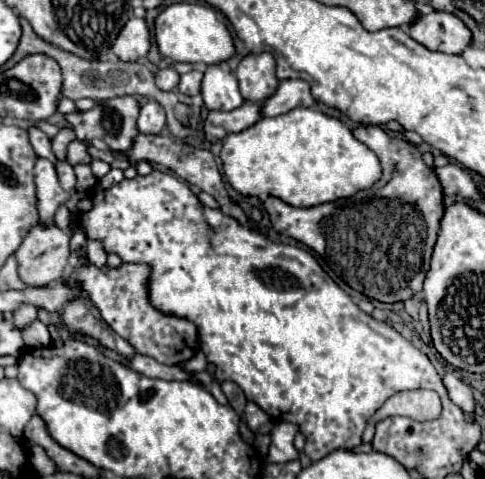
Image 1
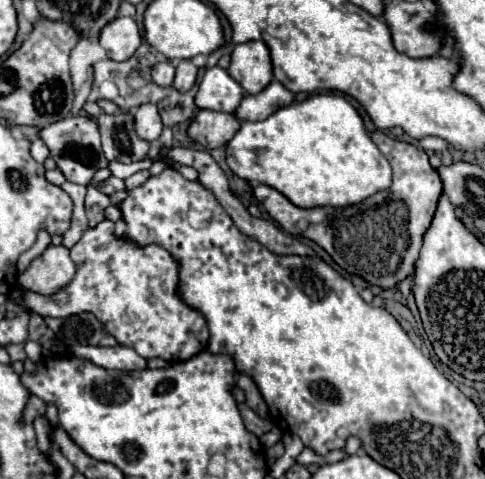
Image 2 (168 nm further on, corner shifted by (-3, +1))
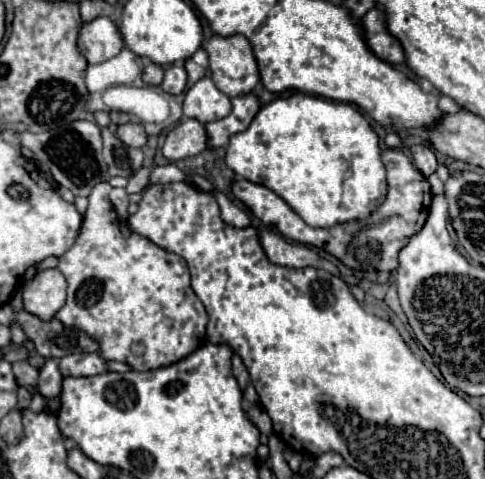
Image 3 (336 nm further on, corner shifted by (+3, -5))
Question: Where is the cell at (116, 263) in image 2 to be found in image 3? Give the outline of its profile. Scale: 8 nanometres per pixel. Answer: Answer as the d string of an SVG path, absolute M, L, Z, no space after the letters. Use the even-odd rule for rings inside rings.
M108 182L94 186L80 234L74 246L60 256L58 268L70 278L70 288L66 304L54 318L66 326L86 330L100 342L102 358L108 362L120 360L138 372L170 366L204 344L208 314L190 288L186 262L178 254L166 252L148 238L134 234L110 206L110 190ZM136 344L142 344L140 354L134 352Z

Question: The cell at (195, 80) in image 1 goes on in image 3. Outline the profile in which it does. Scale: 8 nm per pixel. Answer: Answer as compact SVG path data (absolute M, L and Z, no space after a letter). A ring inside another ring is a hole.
M176 62L176 64L172 64L172 66L166 68L164 82L160 86L168 94L180 94L180 92L186 90L186 78L188 78L188 74L186 74L184 64Z

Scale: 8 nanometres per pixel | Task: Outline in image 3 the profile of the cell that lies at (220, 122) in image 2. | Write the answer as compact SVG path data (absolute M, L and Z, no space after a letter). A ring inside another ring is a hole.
M188 118L172 128L162 146L162 154L170 160L182 160L188 156L196 156L208 148L208 132L202 122Z

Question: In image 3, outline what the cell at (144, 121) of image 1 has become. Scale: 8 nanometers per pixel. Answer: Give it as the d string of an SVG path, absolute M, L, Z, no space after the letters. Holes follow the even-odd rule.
M128 122L124 126L118 126L116 136L126 144L126 146L134 146L134 148L142 148L148 142L148 134L144 130L142 124L138 122Z

